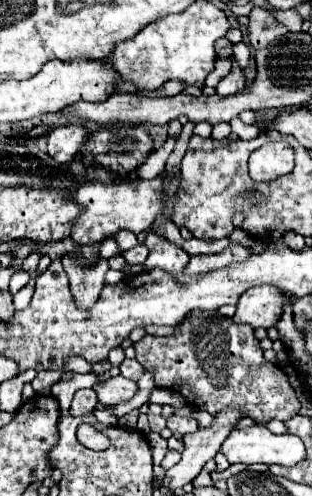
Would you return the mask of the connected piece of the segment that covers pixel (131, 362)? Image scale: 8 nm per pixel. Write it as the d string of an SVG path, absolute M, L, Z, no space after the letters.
M125 359L119 369L121 369L121 375L125 379L137 381L143 375L143 367L141 367L141 363L137 363L137 359Z

